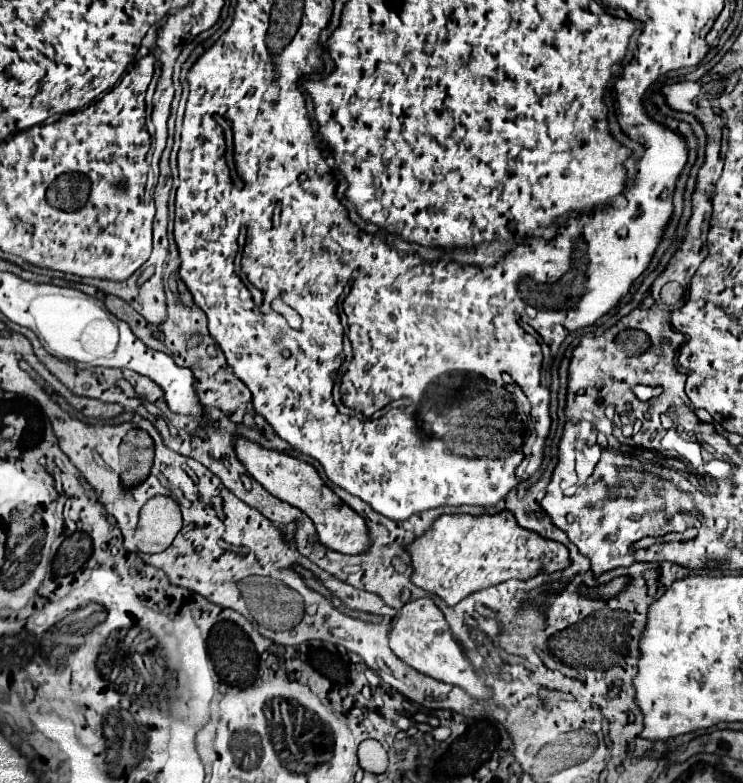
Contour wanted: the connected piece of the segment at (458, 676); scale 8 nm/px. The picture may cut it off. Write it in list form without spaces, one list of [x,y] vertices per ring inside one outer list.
[[[430,597],[414,599],[408,601],[392,619],[392,629],[390,629],[390,649],[394,655],[398,655],[406,665],[416,669],[422,675],[428,675],[436,681],[456,685],[464,689],[470,697],[474,699],[490,699],[492,689],[484,683],[482,677],[478,677],[474,665],[462,655],[462,647],[458,641],[454,641],[452,631],[442,615],[442,611],[436,607],[436,603]]]

